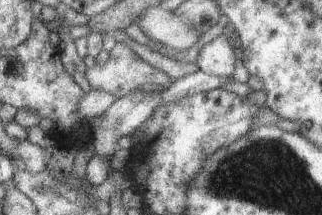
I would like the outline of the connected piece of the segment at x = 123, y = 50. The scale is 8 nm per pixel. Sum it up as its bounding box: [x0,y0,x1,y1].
[86,44,172,98]

